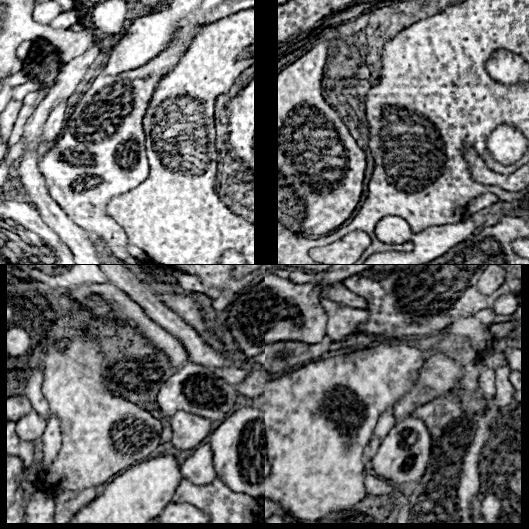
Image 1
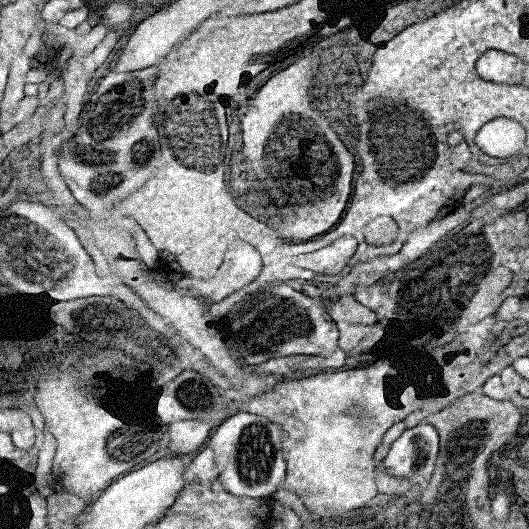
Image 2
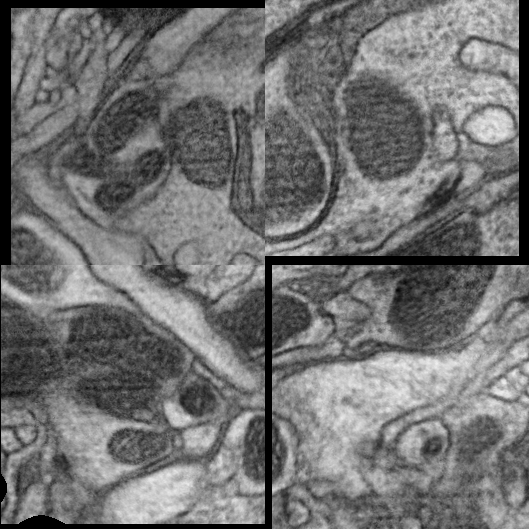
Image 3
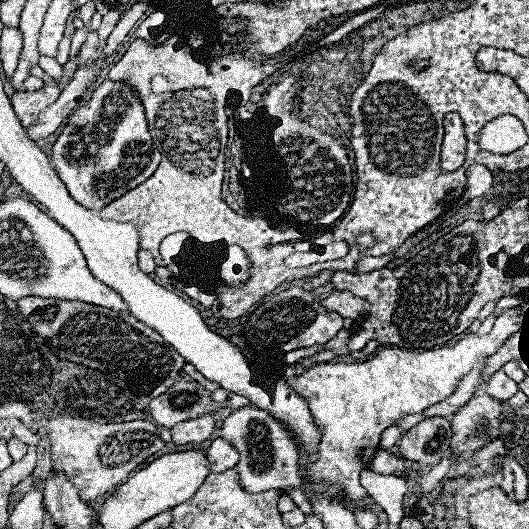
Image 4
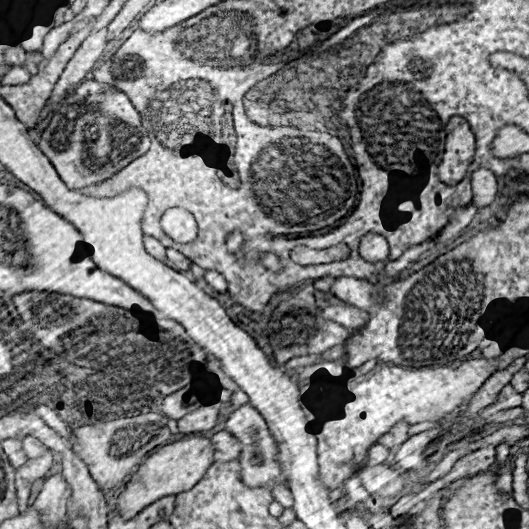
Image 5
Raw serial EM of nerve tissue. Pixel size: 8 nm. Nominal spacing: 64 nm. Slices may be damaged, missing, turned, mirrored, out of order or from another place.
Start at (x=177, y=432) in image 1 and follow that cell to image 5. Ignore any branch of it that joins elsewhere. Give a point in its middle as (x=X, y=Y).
(x=203, y=420)

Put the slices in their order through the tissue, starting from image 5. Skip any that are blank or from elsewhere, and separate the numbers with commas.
5, 4, 3, 2, 1

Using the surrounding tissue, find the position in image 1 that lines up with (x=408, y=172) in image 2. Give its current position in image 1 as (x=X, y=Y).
(x=418, y=176)

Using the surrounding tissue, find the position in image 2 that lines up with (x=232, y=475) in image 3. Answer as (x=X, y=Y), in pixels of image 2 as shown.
(x=221, y=472)

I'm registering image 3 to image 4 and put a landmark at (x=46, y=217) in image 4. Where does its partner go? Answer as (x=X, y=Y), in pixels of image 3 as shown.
(x=49, y=228)

